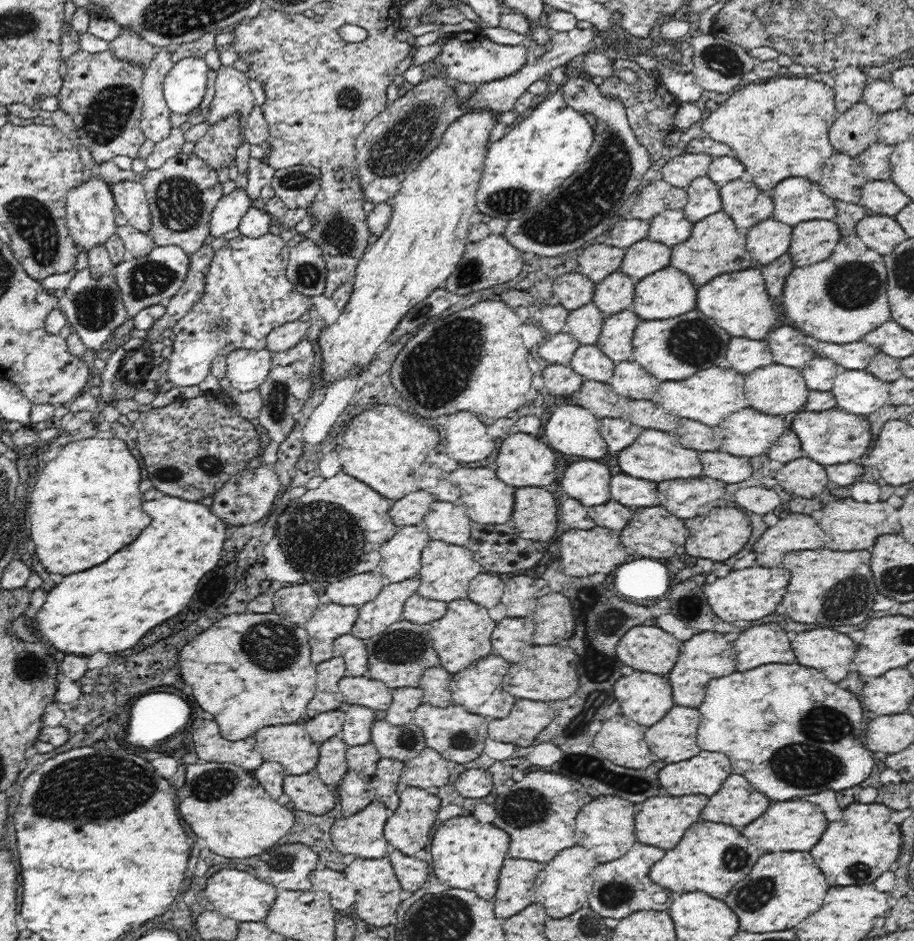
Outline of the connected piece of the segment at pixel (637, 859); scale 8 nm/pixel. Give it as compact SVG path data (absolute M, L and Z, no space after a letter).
M636 843L616 860L599 864L593 872L594 882L588 895L587 906L604 918L626 918L639 910L668 910L676 893L652 882L649 872L652 864L664 858L666 850L656 846Z

